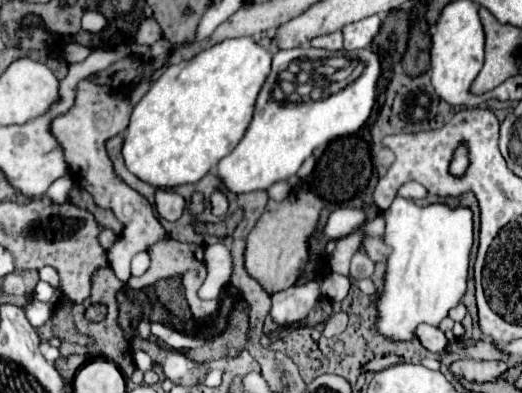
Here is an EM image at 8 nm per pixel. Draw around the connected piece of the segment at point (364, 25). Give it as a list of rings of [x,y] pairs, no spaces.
[[[369,16],[359,22],[347,24],[342,30],[344,49],[359,50],[359,48],[365,48],[367,44],[371,44],[373,36],[379,30],[379,24],[381,24],[379,16]]]

